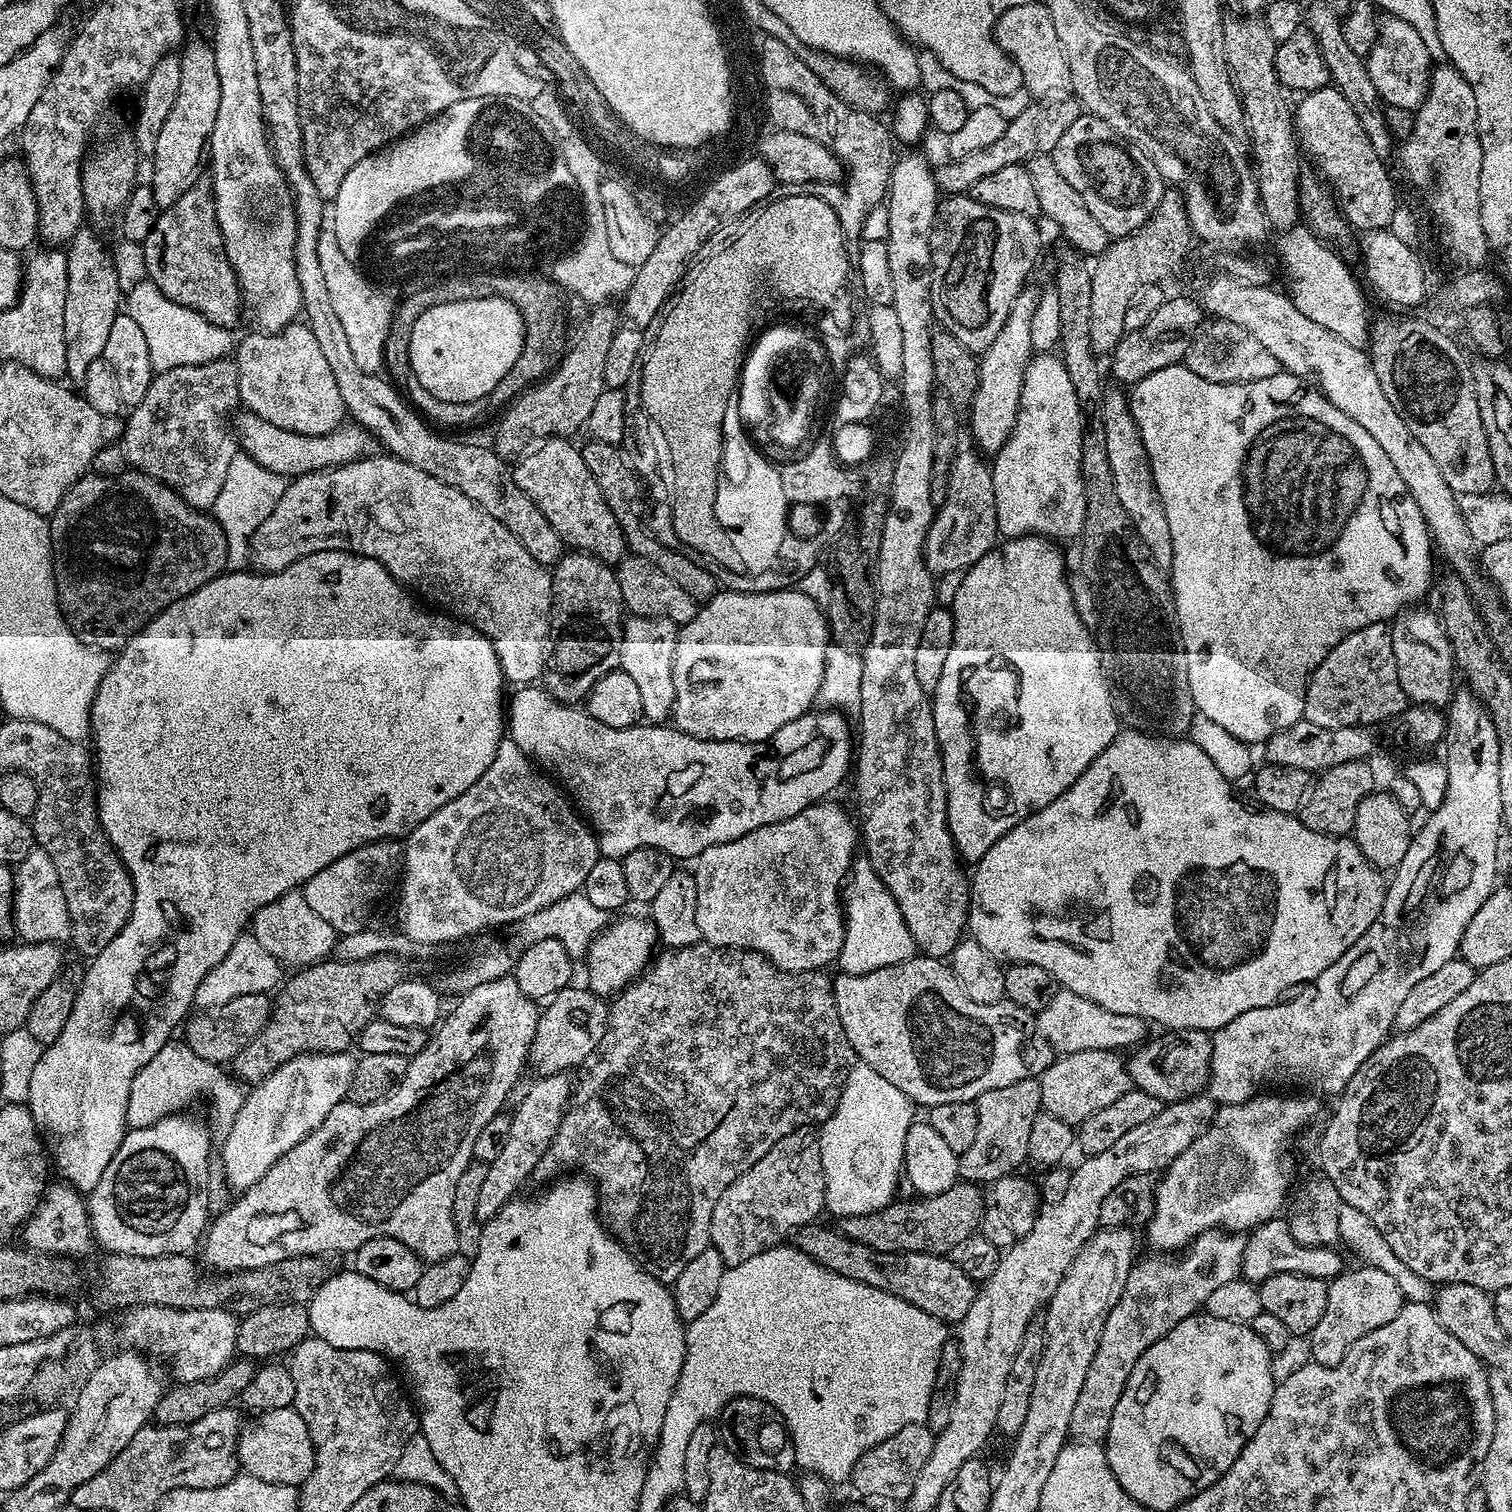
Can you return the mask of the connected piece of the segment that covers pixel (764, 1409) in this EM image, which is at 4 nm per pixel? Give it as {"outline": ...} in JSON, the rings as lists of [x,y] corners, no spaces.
{"outline":[[[739,1396],[731,1400],[718,1417],[718,1436],[725,1448],[732,1449],[737,1456],[742,1458],[742,1462],[746,1462],[758,1470],[791,1473],[797,1467],[794,1442],[788,1432],[786,1422],[782,1418],[782,1414],[778,1414],[774,1405],[767,1404],[764,1400],[759,1400],[753,1396]]]}

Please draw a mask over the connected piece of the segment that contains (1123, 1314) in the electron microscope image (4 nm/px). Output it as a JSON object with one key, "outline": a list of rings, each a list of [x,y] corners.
{"outline":[[[1212,1238],[1195,1241],[1175,1258],[1168,1254],[1148,1254],[1152,1256],[1133,1263],[1122,1298],[1118,1298],[1106,1318],[1106,1326],[1102,1326],[1094,1362],[1090,1362],[1090,1370],[1086,1370],[1086,1382],[1082,1382],[1081,1393],[1070,1415],[1069,1433],[1077,1441],[1100,1442],[1107,1437],[1110,1418],[1114,1418],[1114,1406],[1118,1406],[1118,1398],[1122,1398],[1122,1390],[1126,1390],[1134,1362],[1138,1362],[1158,1338],[1174,1330],[1178,1322],[1197,1315],[1218,1286],[1240,1276],[1238,1244],[1232,1241],[1235,1239],[1208,1239]]]}

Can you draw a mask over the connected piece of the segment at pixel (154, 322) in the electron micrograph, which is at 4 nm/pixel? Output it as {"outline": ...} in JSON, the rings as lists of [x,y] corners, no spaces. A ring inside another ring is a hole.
{"outline":[[[147,278],[141,280],[141,284],[133,286],[129,296],[127,293],[126,315],[134,318],[134,322],[138,322],[138,326],[142,329],[142,334],[146,334],[146,346],[150,346],[150,362],[153,373],[165,372],[174,366],[182,366],[183,364],[205,364],[206,362],[223,360],[229,355],[234,344],[234,336],[232,340],[233,333],[229,329],[210,322],[201,312],[195,312],[186,306],[178,306],[178,302],[166,298],[166,294],[162,294],[162,290],[158,290],[158,286],[154,286],[152,280]]]}

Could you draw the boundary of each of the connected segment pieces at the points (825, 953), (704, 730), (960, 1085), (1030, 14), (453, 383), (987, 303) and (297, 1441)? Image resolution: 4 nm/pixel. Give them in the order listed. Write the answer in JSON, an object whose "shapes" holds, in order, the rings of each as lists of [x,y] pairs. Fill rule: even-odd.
{"shapes":[[[[821,802],[819,804],[811,804],[806,810],[802,810],[802,814],[794,814],[794,818],[786,818],[782,822],[774,822],[770,826],[762,826],[758,830],[750,830],[750,834],[742,834],[742,838],[737,840],[731,840],[730,842],[722,842],[721,844],[715,844],[710,846],[706,850],[702,850],[702,854],[695,857],[694,875],[696,878],[696,921],[698,922],[698,930],[700,931],[700,938],[703,943],[713,944],[715,948],[742,948],[745,952],[757,952],[766,957],[766,959],[778,966],[782,970],[787,972],[819,972],[827,969],[827,964],[835,965],[840,958],[840,951],[842,950],[842,942],[844,941],[844,909],[842,907],[842,889],[852,871],[854,861],[857,859],[858,853],[858,824],[848,817],[848,812],[844,808],[839,808],[836,804],[828,804],[832,802]]],[[[800,590],[748,591],[752,592],[717,591],[696,617],[679,629],[672,671],[676,693],[670,720],[694,738],[745,740],[751,744],[768,740],[817,701],[830,647],[825,609],[816,605],[814,597],[796,592]]],[[[917,954],[911,956],[906,962],[898,962],[894,966],[868,972],[864,976],[838,975],[832,980],[834,990],[834,1002],[838,1006],[838,1018],[842,1018],[842,1030],[846,1030],[846,1038],[850,1046],[856,1052],[856,1059],[863,1067],[870,1070],[878,1070],[886,1082],[893,1086],[898,1086],[902,1094],[911,1098],[913,1105],[927,1106],[933,1108],[942,1102],[966,1102],[967,1100],[976,1101],[986,1090],[998,1090],[1002,1086],[1010,1086],[1019,1080],[1030,1080],[1039,1077],[1041,1072],[1048,1069],[1048,1065],[1054,1059],[1053,1048],[1044,1041],[1044,1037],[1039,1035],[1037,1029],[1031,1023],[1024,1024],[1025,1017],[1021,1015],[1015,1004],[1001,1002],[999,1004],[979,1004],[964,996],[962,986],[958,986],[958,978],[954,978],[951,967],[943,959],[935,956],[925,956]]],[[[1029,2],[1026,6],[1014,6],[996,20],[996,45],[1008,53],[1022,74],[1026,91],[1032,98],[1052,98],[1072,83],[1070,66],[1054,31],[1050,10],[1042,2]]],[[[501,296],[455,300],[446,302],[442,306],[430,306],[420,315],[418,322],[414,322],[414,330],[410,330],[410,366],[414,366],[414,378],[418,378],[421,386],[430,394],[434,394],[434,398],[447,404],[469,404],[478,398],[488,396],[490,390],[494,390],[494,386],[498,386],[498,382],[502,382],[502,378],[506,378],[506,374],[510,374],[510,366],[514,366],[514,362],[518,362],[518,354],[522,354],[524,345],[524,326],[524,319],[520,311],[509,300]]],[[[948,194],[937,203],[934,226],[930,230],[932,315],[943,331],[954,334],[973,354],[982,354],[998,338],[1018,294],[1025,291],[1027,284],[1024,283],[1040,256],[1040,228],[1036,223],[1031,216],[986,206],[968,194]]],[[[295,1407],[283,1408],[282,1410],[270,1410],[259,1413],[258,1418],[243,1425],[240,1430],[240,1437],[236,1443],[236,1459],[239,1467],[245,1473],[262,1482],[274,1482],[275,1484],[291,1484],[299,1486],[310,1478],[310,1474],[316,1465],[316,1451],[314,1442],[310,1438],[310,1430],[306,1430],[306,1422],[302,1422],[302,1414],[296,1412]]]]}

